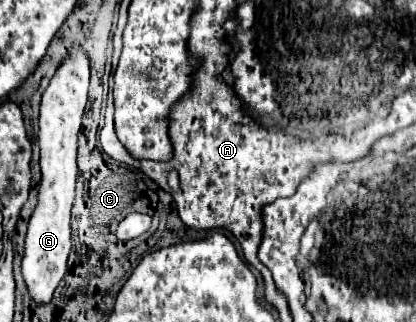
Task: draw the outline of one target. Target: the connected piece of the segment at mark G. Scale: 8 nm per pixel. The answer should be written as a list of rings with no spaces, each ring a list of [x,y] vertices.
[[[73,49],[61,61],[49,87],[43,93],[39,115],[39,147],[41,147],[41,187],[39,205],[29,219],[29,231],[25,239],[23,277],[29,295],[35,303],[49,303],[55,287],[67,271],[67,257],[71,251],[71,227],[69,211],[75,199],[77,179],[77,133],[81,129],[81,115],[87,103],[89,87],[89,55],[85,49]]]

